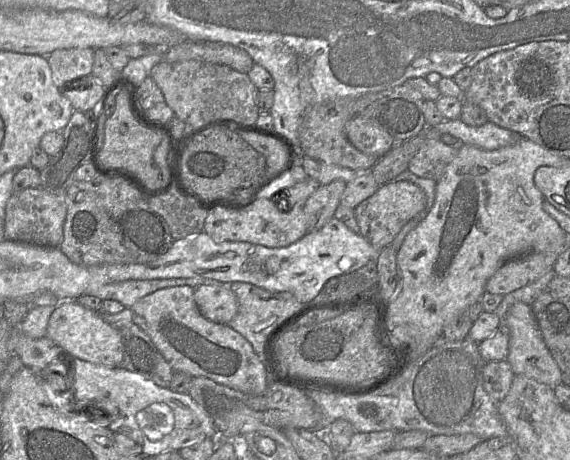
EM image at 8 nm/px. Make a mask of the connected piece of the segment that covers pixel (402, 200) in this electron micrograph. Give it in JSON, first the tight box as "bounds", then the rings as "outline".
{"bounds":[354,180,426,251],"outline":[[[408,180],[391,181],[381,185],[369,198],[354,208],[359,233],[381,251],[392,244],[401,229],[426,207],[426,195],[421,188]]]}

